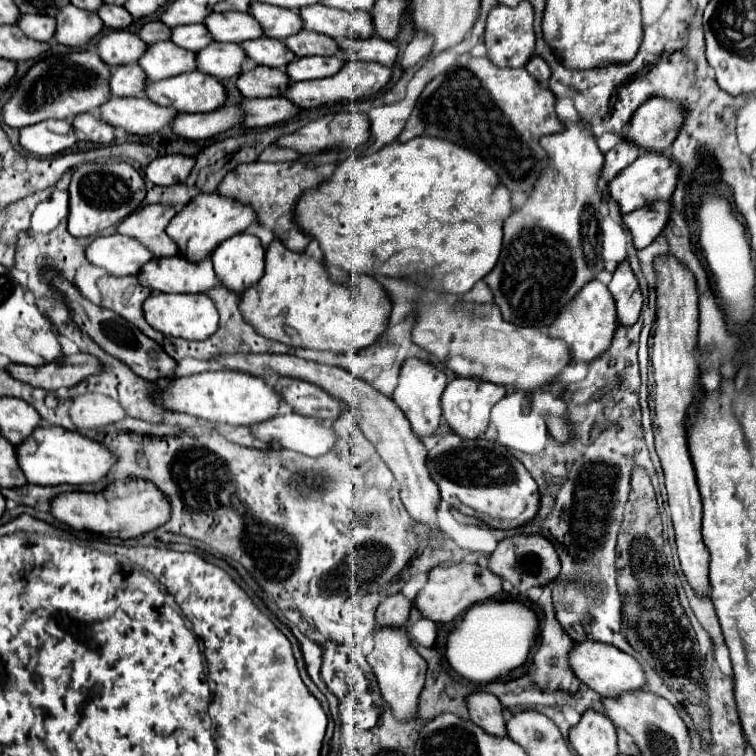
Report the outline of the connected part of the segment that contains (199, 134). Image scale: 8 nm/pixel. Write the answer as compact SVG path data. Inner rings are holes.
M224 105L210 113L194 113L194 115L180 113L170 127L180 137L198 141L198 139L216 137L228 129L234 129L236 127L234 121L238 121L238 109L234 109L234 105Z

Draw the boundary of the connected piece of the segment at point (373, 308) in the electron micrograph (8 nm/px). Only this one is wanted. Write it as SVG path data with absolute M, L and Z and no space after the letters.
M274 239L266 249L264 277L246 289L238 309L244 321L266 339L290 347L348 355L370 347L386 331L392 301L376 279L358 277L354 289L336 285L328 279L322 261L314 261L304 253L294 253Z

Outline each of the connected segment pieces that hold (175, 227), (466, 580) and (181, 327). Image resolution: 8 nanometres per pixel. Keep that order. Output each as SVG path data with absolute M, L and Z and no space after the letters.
M202 193L172 217L166 233L178 245L180 255L186 257L186 261L202 261L202 257L208 257L224 239L246 231L252 223L256 223L256 213L252 207L218 193Z
M454 563L448 567L434 567L430 571L428 583L416 595L416 607L422 611L426 619L432 619L436 623L450 623L474 603L486 601L500 591L502 591L502 579L490 573L488 567L470 565L470 563Z
M150 293L144 301L144 315L146 321L160 333L170 337L182 337L188 341L204 341L218 329L218 311L214 303L204 293Z

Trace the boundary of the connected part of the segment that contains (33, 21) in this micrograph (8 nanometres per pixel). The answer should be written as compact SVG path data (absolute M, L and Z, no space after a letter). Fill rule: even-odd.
M22 15L18 27L36 41L50 41L56 31L56 19L42 15Z

